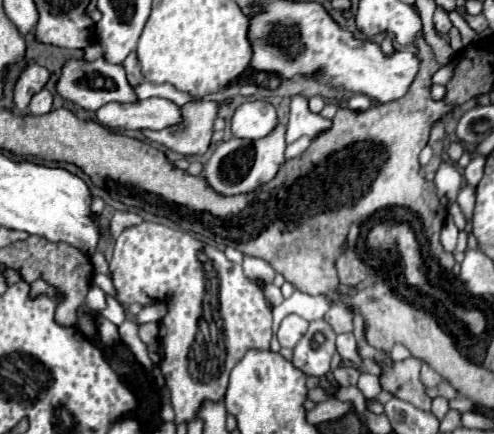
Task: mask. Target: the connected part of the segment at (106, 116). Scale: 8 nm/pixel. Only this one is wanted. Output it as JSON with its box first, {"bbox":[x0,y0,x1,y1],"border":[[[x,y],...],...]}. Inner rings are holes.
{"bbox":[95,98,181,130],"border":[[[163,98],[137,100],[137,102],[129,102],[129,106],[121,102],[109,102],[101,106],[101,110],[97,110],[95,116],[99,124],[111,130],[117,130],[117,128],[161,130],[181,122],[179,106]]]}

